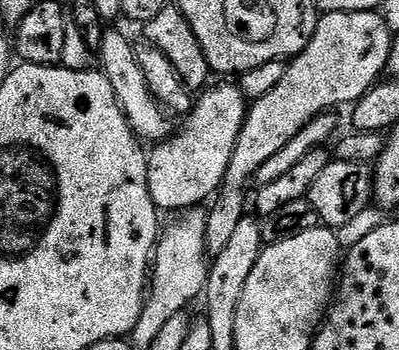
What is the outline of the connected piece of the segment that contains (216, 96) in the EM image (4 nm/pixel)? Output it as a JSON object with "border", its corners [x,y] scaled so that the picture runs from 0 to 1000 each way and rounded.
{"border":[[[589,240],[536,243],[489,280],[479,317],[459,337],[461,360],[454,369],[449,360],[383,423],[391,426],[383,437],[368,440],[371,543],[393,600],[481,597],[511,571],[519,577],[561,526],[591,400],[612,360],[617,280]]]}

